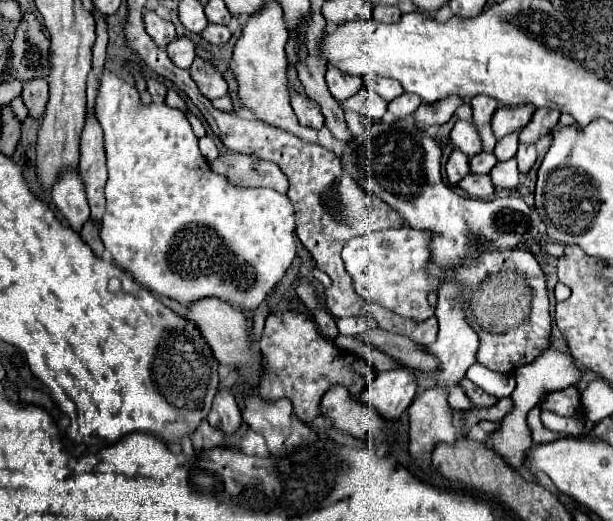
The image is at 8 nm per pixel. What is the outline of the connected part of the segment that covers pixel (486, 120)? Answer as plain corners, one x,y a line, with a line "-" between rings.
479,95
479,97
471,99
471,107
473,107
473,125
477,127
477,133
483,141
483,151
491,153
495,143
497,143
497,139
491,131
491,117
497,109
497,103
491,97

